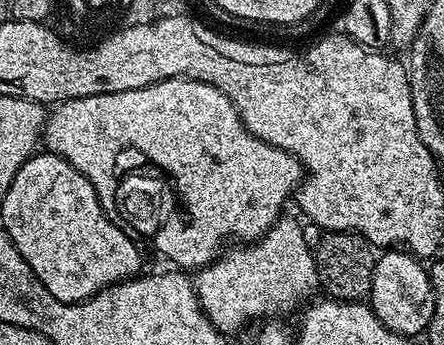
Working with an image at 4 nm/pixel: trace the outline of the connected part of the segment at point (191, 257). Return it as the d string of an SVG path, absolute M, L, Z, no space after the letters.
M186 77L167 79L131 91L104 93L103 95L62 101L46 116L43 145L48 152L67 159L67 163L71 163L71 167L75 167L75 171L79 171L91 183L91 187L95 187L95 195L103 207L107 219L111 223L115 223L115 227L119 227L130 237L140 239L142 242L144 242L143 240L153 241L154 247L163 256L170 257L177 264L174 266L181 271L204 269L205 266L217 260L222 250L230 243L252 243L261 240L262 235L283 216L284 209L281 208L284 207L285 200L288 197L290 200L296 194L297 187L303 180L303 170L297 157L287 151L277 149L274 145L263 143L263 139L251 135L244 123L241 122L239 111L235 111L231 99L227 99L227 95L223 95L223 91L202 81L192 81Z

